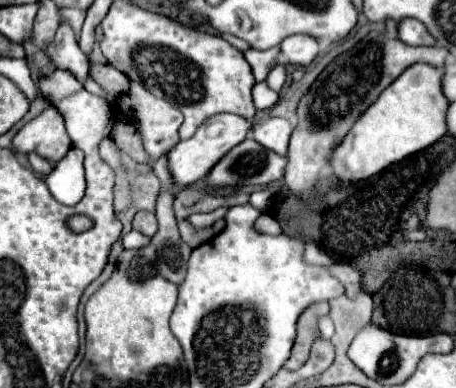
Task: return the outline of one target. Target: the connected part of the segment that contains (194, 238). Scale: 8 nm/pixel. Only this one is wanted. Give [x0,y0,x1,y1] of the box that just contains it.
[179,220,213,248]

